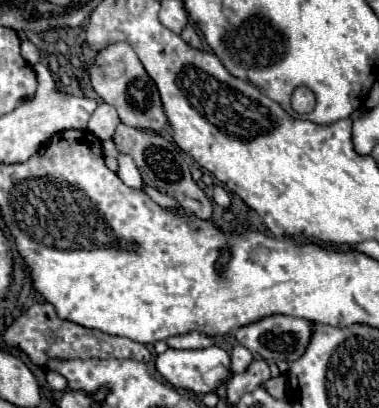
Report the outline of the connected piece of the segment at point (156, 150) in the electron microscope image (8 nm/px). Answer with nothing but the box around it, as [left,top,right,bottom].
[113,124,213,220]

